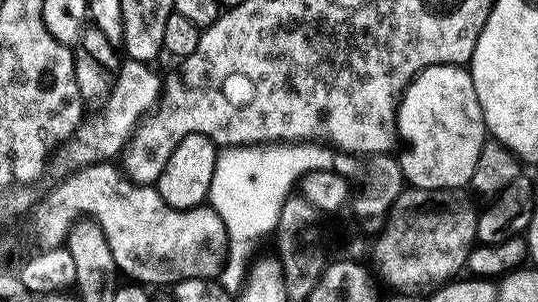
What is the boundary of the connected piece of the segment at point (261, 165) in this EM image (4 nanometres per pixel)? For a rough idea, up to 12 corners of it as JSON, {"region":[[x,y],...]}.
{"region":[[319,146],[221,150],[208,190],[218,217],[271,236]]}

